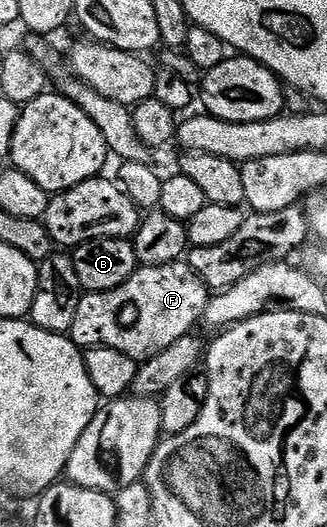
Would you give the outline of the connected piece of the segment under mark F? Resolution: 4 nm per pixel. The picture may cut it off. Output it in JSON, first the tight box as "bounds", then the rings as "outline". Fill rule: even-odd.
{"bounds":[69,262,209,361],"outline":[[[186,262],[140,266],[117,289],[84,294],[77,305],[69,337],[81,349],[108,347],[142,361],[192,334],[195,322],[198,324],[203,318],[208,298],[209,288]]]}

